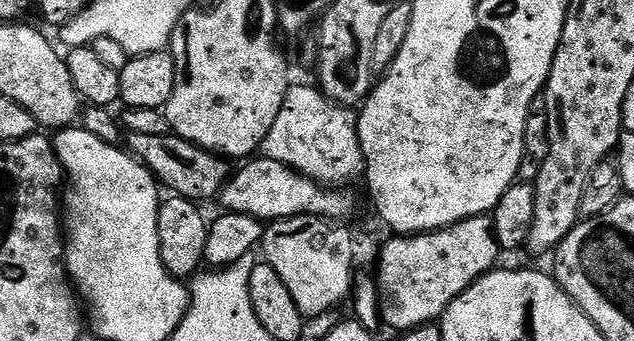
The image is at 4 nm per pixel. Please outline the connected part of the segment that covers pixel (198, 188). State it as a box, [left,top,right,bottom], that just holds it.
[127,132,231,202]

